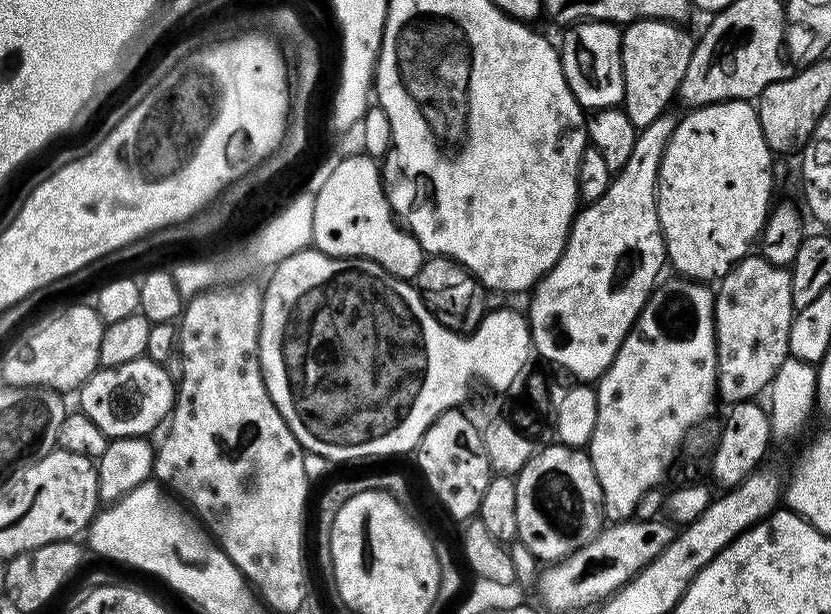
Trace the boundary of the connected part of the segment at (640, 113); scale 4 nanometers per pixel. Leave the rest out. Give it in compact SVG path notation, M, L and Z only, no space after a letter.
M634 20L623 29L620 57L624 67L623 110L635 128L641 130L654 122L677 95L690 63L694 36L670 20Z

